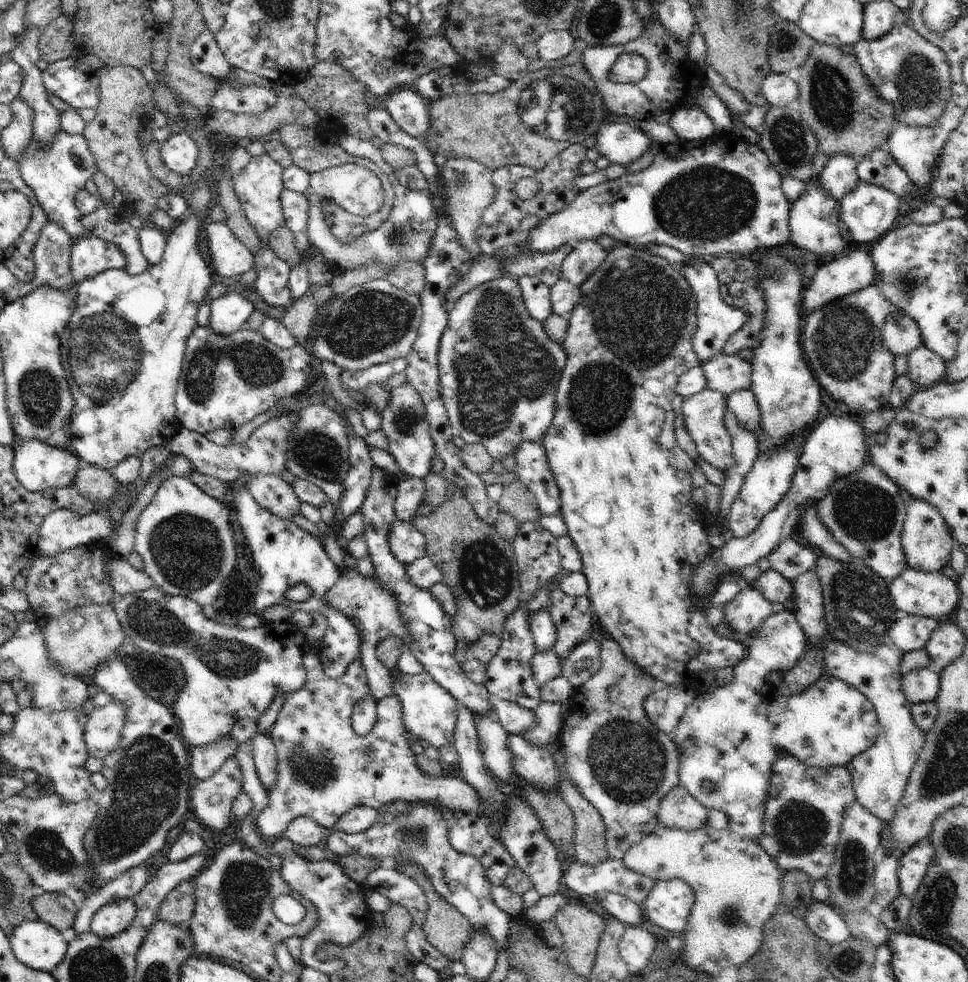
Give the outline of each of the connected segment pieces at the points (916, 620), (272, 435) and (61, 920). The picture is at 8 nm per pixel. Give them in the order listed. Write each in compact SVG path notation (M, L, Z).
M904 613L888 628L889 642L898 646L903 653L925 649L930 634L940 624L939 619Z
M296 411L282 414L271 418L260 426L244 444L229 444L218 446L214 442L207 440L207 436L182 428L175 438L167 445L172 456L184 455L194 466L194 471L215 477L226 484L232 486L242 476L266 476L266 474L276 474L282 476L286 470L286 444L288 444L288 434L296 426L298 414Z
M38 891L32 900L32 908L39 920L67 935L73 929L79 912L79 906L67 895L47 891Z

